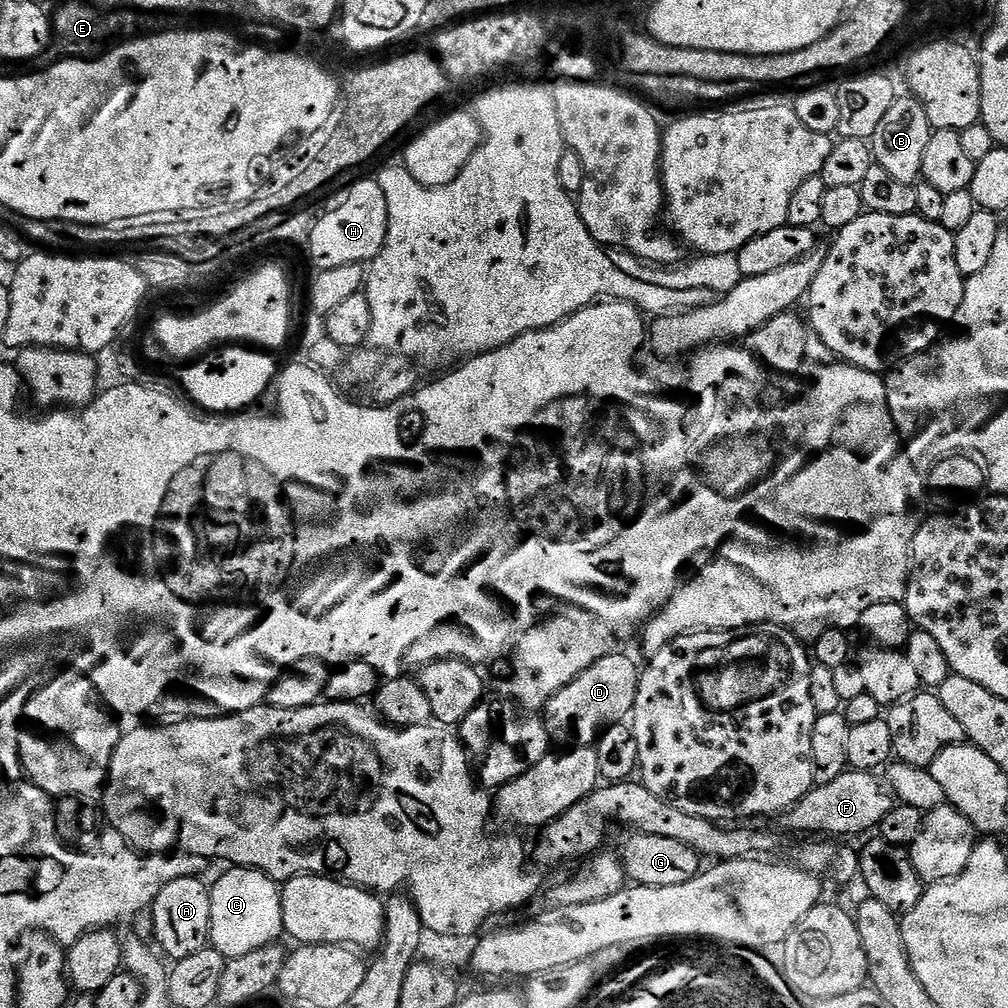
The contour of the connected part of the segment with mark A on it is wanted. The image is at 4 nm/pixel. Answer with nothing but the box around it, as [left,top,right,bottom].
[150,876,212,961]

